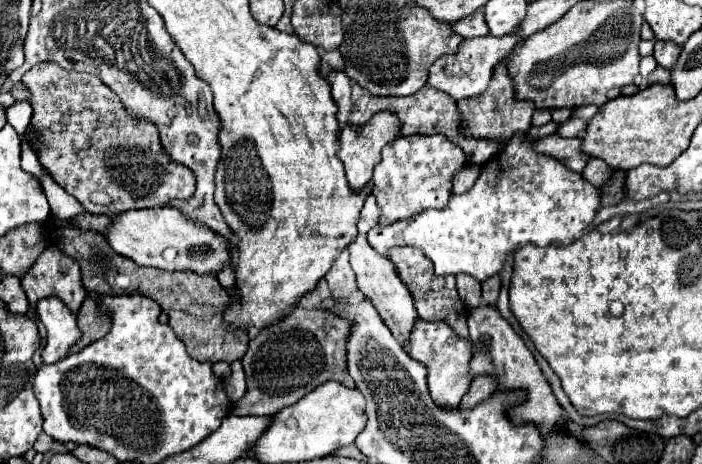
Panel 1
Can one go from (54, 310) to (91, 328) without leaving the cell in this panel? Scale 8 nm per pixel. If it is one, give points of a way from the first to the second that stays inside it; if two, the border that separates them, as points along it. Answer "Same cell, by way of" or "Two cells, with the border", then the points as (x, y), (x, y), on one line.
Two cells, with the border (71, 354), (74, 344), (82, 337), (82, 331), (78, 326), (76, 314)

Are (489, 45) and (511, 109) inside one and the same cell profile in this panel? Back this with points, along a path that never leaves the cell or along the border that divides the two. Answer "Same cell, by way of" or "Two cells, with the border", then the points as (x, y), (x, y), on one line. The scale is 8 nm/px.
Two cells, with the border (457, 101), (482, 95), (484, 93), (484, 90), (486, 90), (488, 84), (490, 83), (494, 71), (494, 66), (496, 66), (498, 62), (507, 59)

